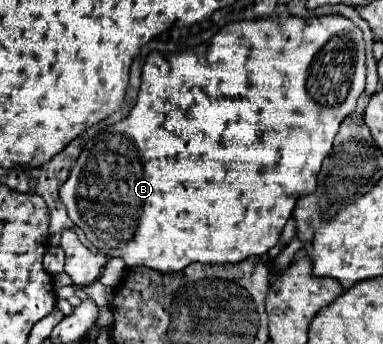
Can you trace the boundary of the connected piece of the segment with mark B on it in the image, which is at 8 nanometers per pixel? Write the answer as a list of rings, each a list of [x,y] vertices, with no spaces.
[[[343,16],[321,18],[261,18],[231,22],[221,28],[215,38],[193,50],[179,54],[153,52],[147,56],[141,76],[141,90],[137,104],[121,122],[107,126],[85,142],[67,182],[61,186],[59,196],[67,206],[69,218],[81,228],[87,240],[107,258],[123,258],[127,266],[147,266],[157,272],[181,272],[191,262],[203,264],[237,264],[249,256],[267,254],[289,220],[299,196],[309,194],[317,186],[317,174],[323,158],[333,146],[333,138],[341,122],[355,110],[355,102],[365,88],[365,42],[361,30]]]

